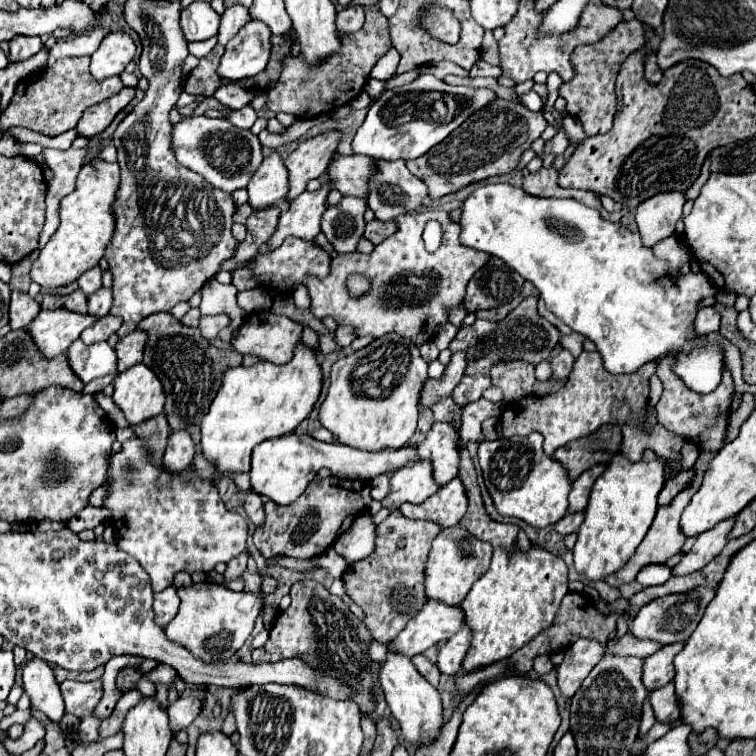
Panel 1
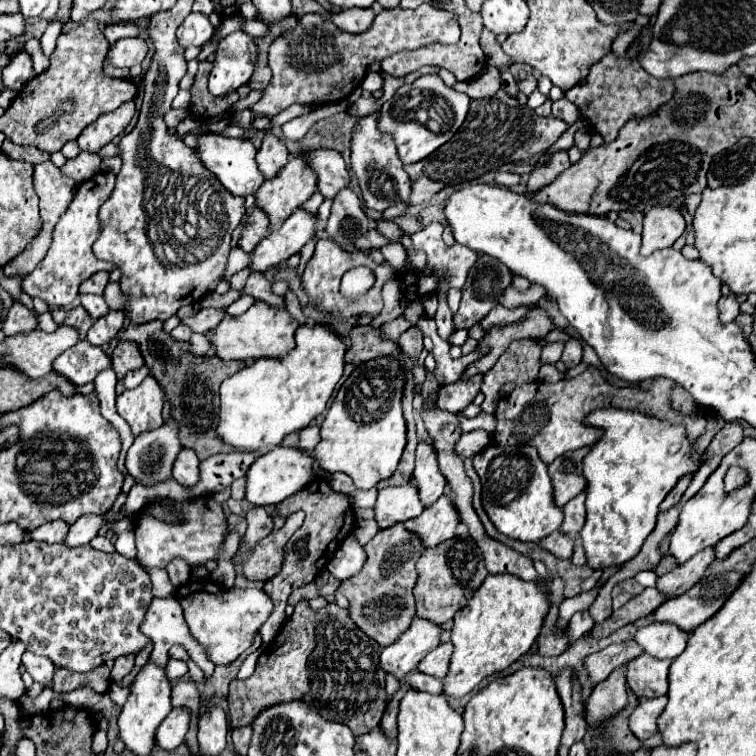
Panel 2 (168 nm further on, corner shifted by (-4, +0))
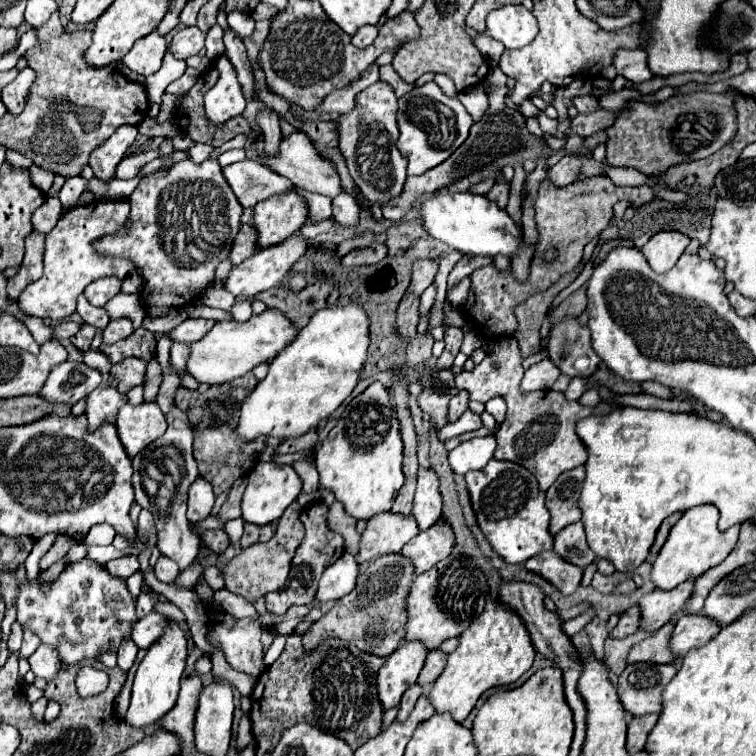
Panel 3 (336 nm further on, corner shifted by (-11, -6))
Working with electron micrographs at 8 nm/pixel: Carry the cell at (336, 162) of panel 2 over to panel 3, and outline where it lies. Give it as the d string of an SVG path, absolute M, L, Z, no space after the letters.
M293 132L289 136L283 136L281 146L279 146L279 156L267 156L263 152L263 136L259 136L255 144L257 144L259 162L265 164L267 168L271 168L275 174L289 178L297 188L317 192L317 194L323 194L329 198L335 198L341 192L341 184L339 184L339 176L335 172L335 166L329 160L325 160L321 154L317 154L315 146L311 144L311 140L303 132Z

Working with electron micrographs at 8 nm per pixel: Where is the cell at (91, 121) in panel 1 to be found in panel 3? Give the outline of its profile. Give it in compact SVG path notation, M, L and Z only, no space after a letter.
M123 126L119 128L119 132L107 138L99 148L95 148L95 152L89 158L89 166L93 168L95 178L103 182L115 178L115 168L125 158L127 148L133 144L135 136L137 136L135 126Z

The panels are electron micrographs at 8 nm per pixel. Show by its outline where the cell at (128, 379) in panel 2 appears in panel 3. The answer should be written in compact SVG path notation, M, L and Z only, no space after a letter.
M173 344L171 346L171 366L177 370L185 370L187 364L187 356L189 356L189 346L187 344Z

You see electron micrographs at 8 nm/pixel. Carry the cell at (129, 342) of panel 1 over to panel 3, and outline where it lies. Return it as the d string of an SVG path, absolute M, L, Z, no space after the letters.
M127 358L119 364L113 364L111 374L115 374L115 378L117 378L117 390L121 394L125 394L133 386L143 384L145 382L145 368L147 368L147 362L139 360L139 358Z

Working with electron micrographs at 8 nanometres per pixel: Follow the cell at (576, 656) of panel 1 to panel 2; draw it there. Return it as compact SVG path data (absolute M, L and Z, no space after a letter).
M634 640L622 642L622 644L612 644L600 652L594 652L584 658L584 666L588 672L588 680L592 684L600 682L602 678L608 678L608 674L618 668L620 664L636 658L642 654L642 648L636 646Z

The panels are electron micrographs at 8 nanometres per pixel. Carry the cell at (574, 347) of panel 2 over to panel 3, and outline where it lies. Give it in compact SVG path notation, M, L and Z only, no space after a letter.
M565 316L563 322L553 324L545 348L551 362L569 378L587 378L599 366L599 356L591 348L591 332L579 324L577 316Z

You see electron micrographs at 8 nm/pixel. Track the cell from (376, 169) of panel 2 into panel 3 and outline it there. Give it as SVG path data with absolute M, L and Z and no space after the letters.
M377 80L355 100L355 108L349 114L341 114L337 120L339 150L347 162L349 174L365 194L365 198L375 204L385 204L391 198L399 196L405 184L407 160L397 150L397 96L387 82Z

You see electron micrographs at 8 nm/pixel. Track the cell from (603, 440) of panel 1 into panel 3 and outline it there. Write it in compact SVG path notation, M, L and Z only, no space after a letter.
M579 466L575 470L563 472L547 490L545 504L547 510L551 512L551 522L549 522L551 536L561 532L565 526L581 520L577 500L581 494L583 478L585 478L585 468Z

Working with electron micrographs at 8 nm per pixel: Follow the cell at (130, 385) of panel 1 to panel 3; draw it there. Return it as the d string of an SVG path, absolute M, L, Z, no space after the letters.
M143 402L139 406L125 404L121 406L117 416L117 434L129 458L139 454L159 436L163 436L165 428L165 416L153 402Z

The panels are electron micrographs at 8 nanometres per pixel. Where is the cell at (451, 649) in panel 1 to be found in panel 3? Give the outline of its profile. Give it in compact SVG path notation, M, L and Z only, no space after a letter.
M431 650L431 652L427 654L427 660L425 660L425 664L423 664L423 670L421 670L421 674L419 674L417 684L419 684L425 692L429 692L431 686L433 686L433 682L435 682L435 678L441 674L441 670L443 670L445 664L447 664L447 654L443 654L441 650Z

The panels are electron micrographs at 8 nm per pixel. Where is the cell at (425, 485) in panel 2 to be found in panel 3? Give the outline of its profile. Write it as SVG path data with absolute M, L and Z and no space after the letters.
M419 470L417 474L417 490L413 498L413 516L421 530L431 528L441 516L441 492L439 478L433 470Z

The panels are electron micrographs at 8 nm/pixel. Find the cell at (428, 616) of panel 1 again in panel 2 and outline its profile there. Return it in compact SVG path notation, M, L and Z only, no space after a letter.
M414 618L410 628L382 650L380 666L396 678L404 678L406 672L414 670L420 660L440 644L442 630L442 626L424 622L424 618Z

